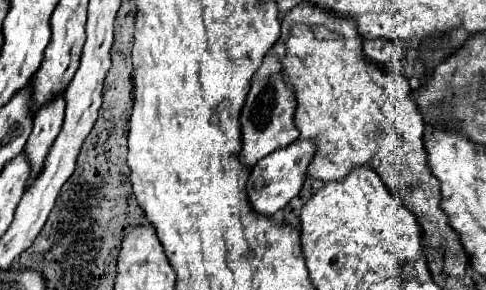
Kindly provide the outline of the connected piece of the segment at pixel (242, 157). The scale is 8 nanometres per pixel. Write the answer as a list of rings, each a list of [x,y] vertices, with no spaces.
[[[281,73],[257,79],[251,85],[251,91],[247,95],[247,101],[245,101],[241,117],[239,117],[241,133],[243,133],[243,147],[239,153],[239,161],[247,169],[251,169],[261,157],[297,141],[299,129],[293,125],[293,109],[295,109],[295,99],[293,99],[291,91],[285,87]]]

